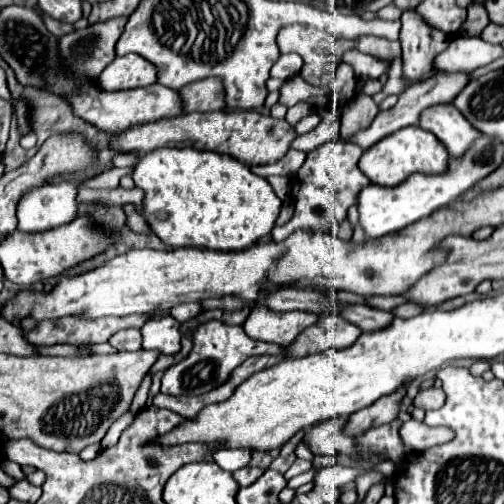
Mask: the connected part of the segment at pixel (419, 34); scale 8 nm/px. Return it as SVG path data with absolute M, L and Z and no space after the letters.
M405 10L401 16L401 48L403 48L403 74L407 80L415 82L423 74L431 72L431 62L449 46L449 36L433 26L425 26L417 18L415 10Z

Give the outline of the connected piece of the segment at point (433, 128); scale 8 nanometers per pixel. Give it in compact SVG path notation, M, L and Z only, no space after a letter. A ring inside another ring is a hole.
M451 102L445 106L429 106L429 110L421 114L419 126L435 134L451 156L465 154L473 140L481 136Z

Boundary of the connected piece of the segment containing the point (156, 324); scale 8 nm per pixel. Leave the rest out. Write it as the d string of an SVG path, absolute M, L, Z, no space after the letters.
M173 316L165 318L151 318L141 328L143 332L143 348L145 350L157 350L159 354L175 356L181 350L181 334L179 334L179 322Z

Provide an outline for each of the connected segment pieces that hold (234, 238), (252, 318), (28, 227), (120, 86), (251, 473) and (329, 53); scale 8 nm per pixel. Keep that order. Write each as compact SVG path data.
M159 148L139 158L133 170L135 186L145 192L145 220L171 248L209 248L209 250L243 250L271 232L281 210L281 200L269 182L253 174L243 162L227 154L201 152L195 148Z
M255 306L243 328L255 340L289 346L301 330L317 324L317 318L317 314L309 312L275 312L265 306Z
M53 180L45 182L45 186L35 186L33 190L25 192L17 202L17 218L21 232L45 232L49 228L57 228L61 224L71 222L77 216L77 190L79 180Z
M127 54L115 58L99 76L99 86L103 90L129 90L145 88L157 82L157 70L151 62L137 54Z
M245 466L237 472L233 472L233 478L239 482L239 486L249 486L253 484L265 470L263 468L251 468L251 466Z
M301 24L285 26L277 36L277 44L283 54L295 52L305 60L305 66L301 70L301 78L305 78L305 82L309 82L311 86L329 86L329 82L335 78L337 66L343 62L343 54L357 48L357 40L335 40L327 32L321 32L313 26L301 26Z

